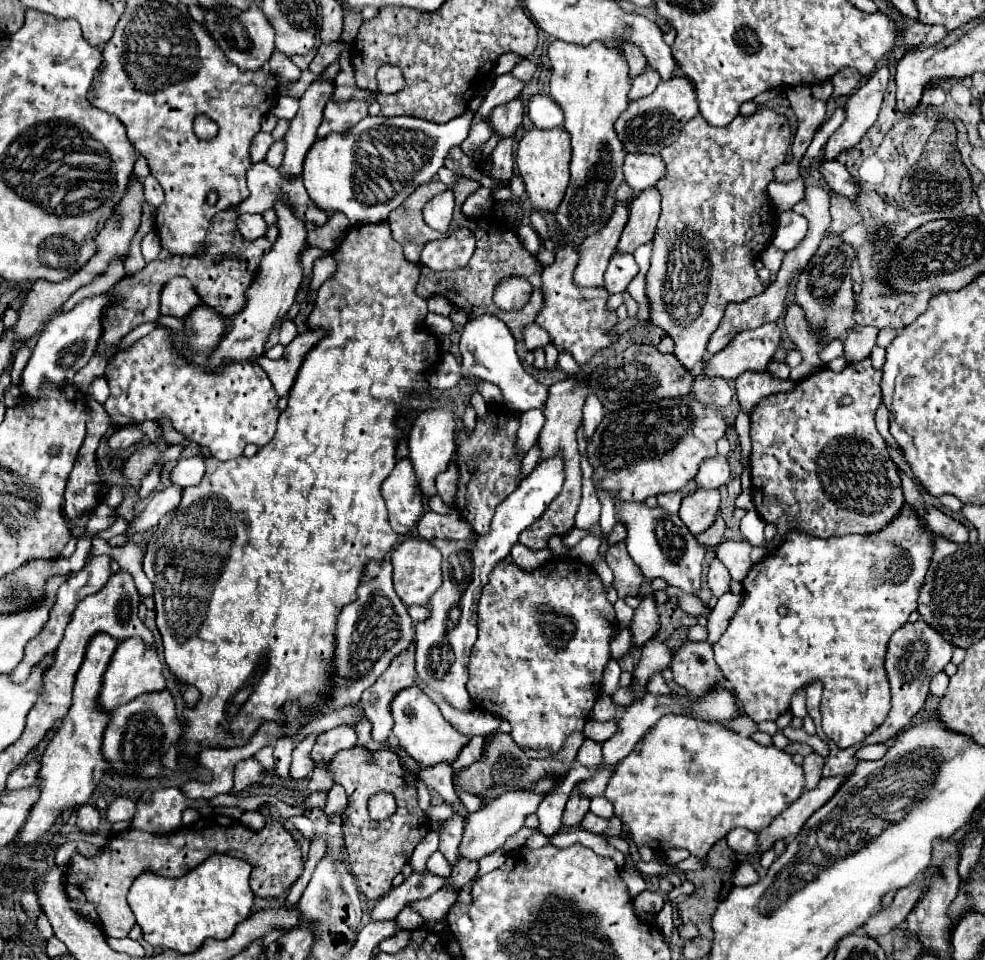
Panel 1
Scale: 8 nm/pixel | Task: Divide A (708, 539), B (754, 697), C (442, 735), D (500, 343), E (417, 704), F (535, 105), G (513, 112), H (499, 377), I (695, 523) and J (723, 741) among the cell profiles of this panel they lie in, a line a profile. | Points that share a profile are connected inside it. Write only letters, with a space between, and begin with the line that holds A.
A
B
C E
D H
F
G
I
J

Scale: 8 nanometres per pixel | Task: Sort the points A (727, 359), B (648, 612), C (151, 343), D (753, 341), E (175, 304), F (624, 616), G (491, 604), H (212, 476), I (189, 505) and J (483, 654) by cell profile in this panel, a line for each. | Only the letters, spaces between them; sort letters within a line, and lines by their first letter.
A D
B
C
E
F
G J
H I

